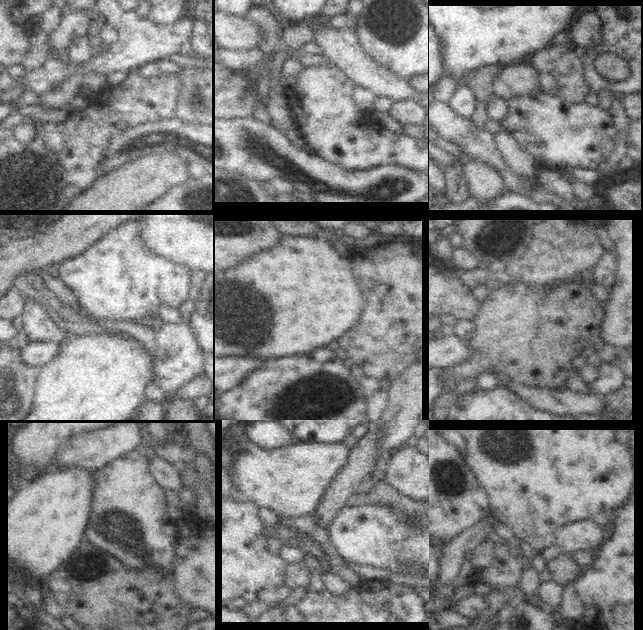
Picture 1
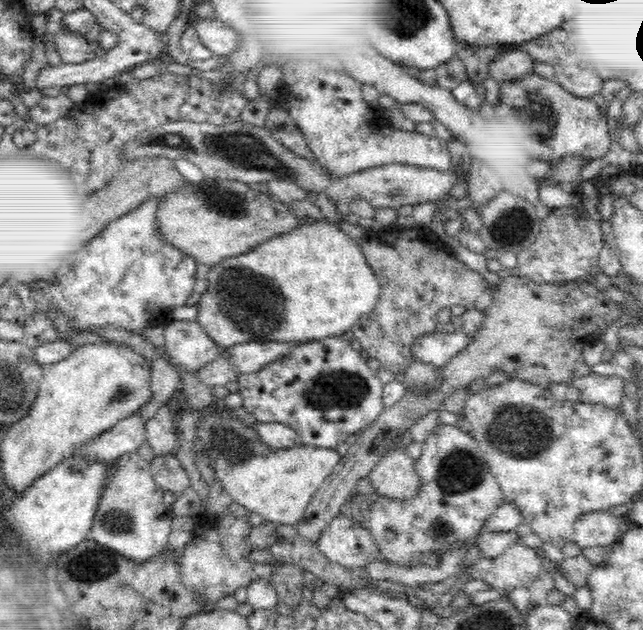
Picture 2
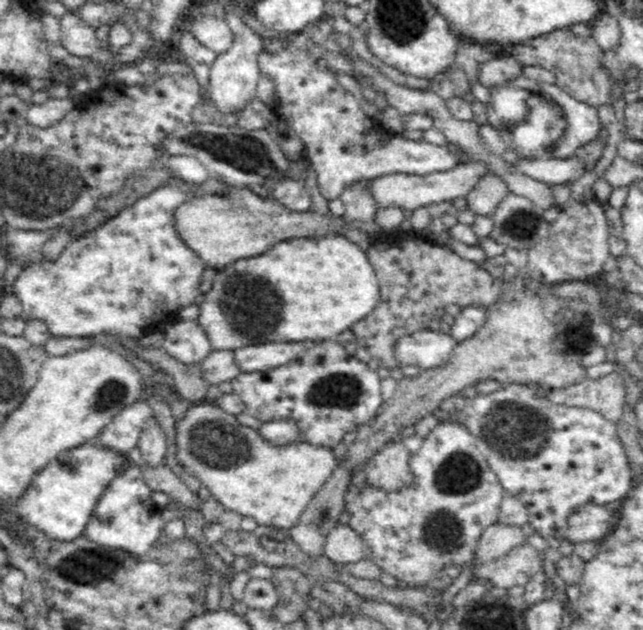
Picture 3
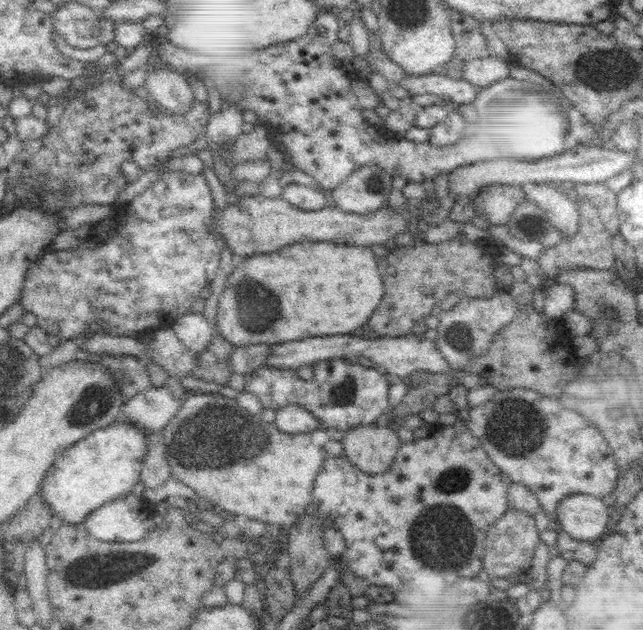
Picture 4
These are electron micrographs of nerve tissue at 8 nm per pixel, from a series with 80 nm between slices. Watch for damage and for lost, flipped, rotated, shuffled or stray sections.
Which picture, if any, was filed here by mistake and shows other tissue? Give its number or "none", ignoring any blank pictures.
none

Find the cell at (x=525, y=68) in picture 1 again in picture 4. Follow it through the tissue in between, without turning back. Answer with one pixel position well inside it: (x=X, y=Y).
(x=481, y=73)

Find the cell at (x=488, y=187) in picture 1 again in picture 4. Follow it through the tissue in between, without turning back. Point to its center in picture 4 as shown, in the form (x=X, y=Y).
(x=496, y=204)

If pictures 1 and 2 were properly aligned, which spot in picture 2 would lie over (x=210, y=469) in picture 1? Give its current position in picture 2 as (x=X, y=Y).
(x=211, y=463)

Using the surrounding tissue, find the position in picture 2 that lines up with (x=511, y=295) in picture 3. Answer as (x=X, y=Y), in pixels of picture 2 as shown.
(x=509, y=297)

